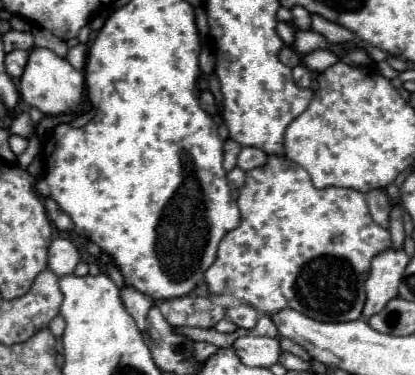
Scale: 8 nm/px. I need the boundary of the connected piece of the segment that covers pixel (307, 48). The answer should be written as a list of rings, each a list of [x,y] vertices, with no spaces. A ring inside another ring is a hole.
[[[313,29],[309,31],[297,31],[295,33],[295,43],[293,43],[293,49],[299,53],[299,55],[307,55],[307,53],[313,53],[317,49],[327,49],[327,39],[321,35],[321,33],[315,33]]]

